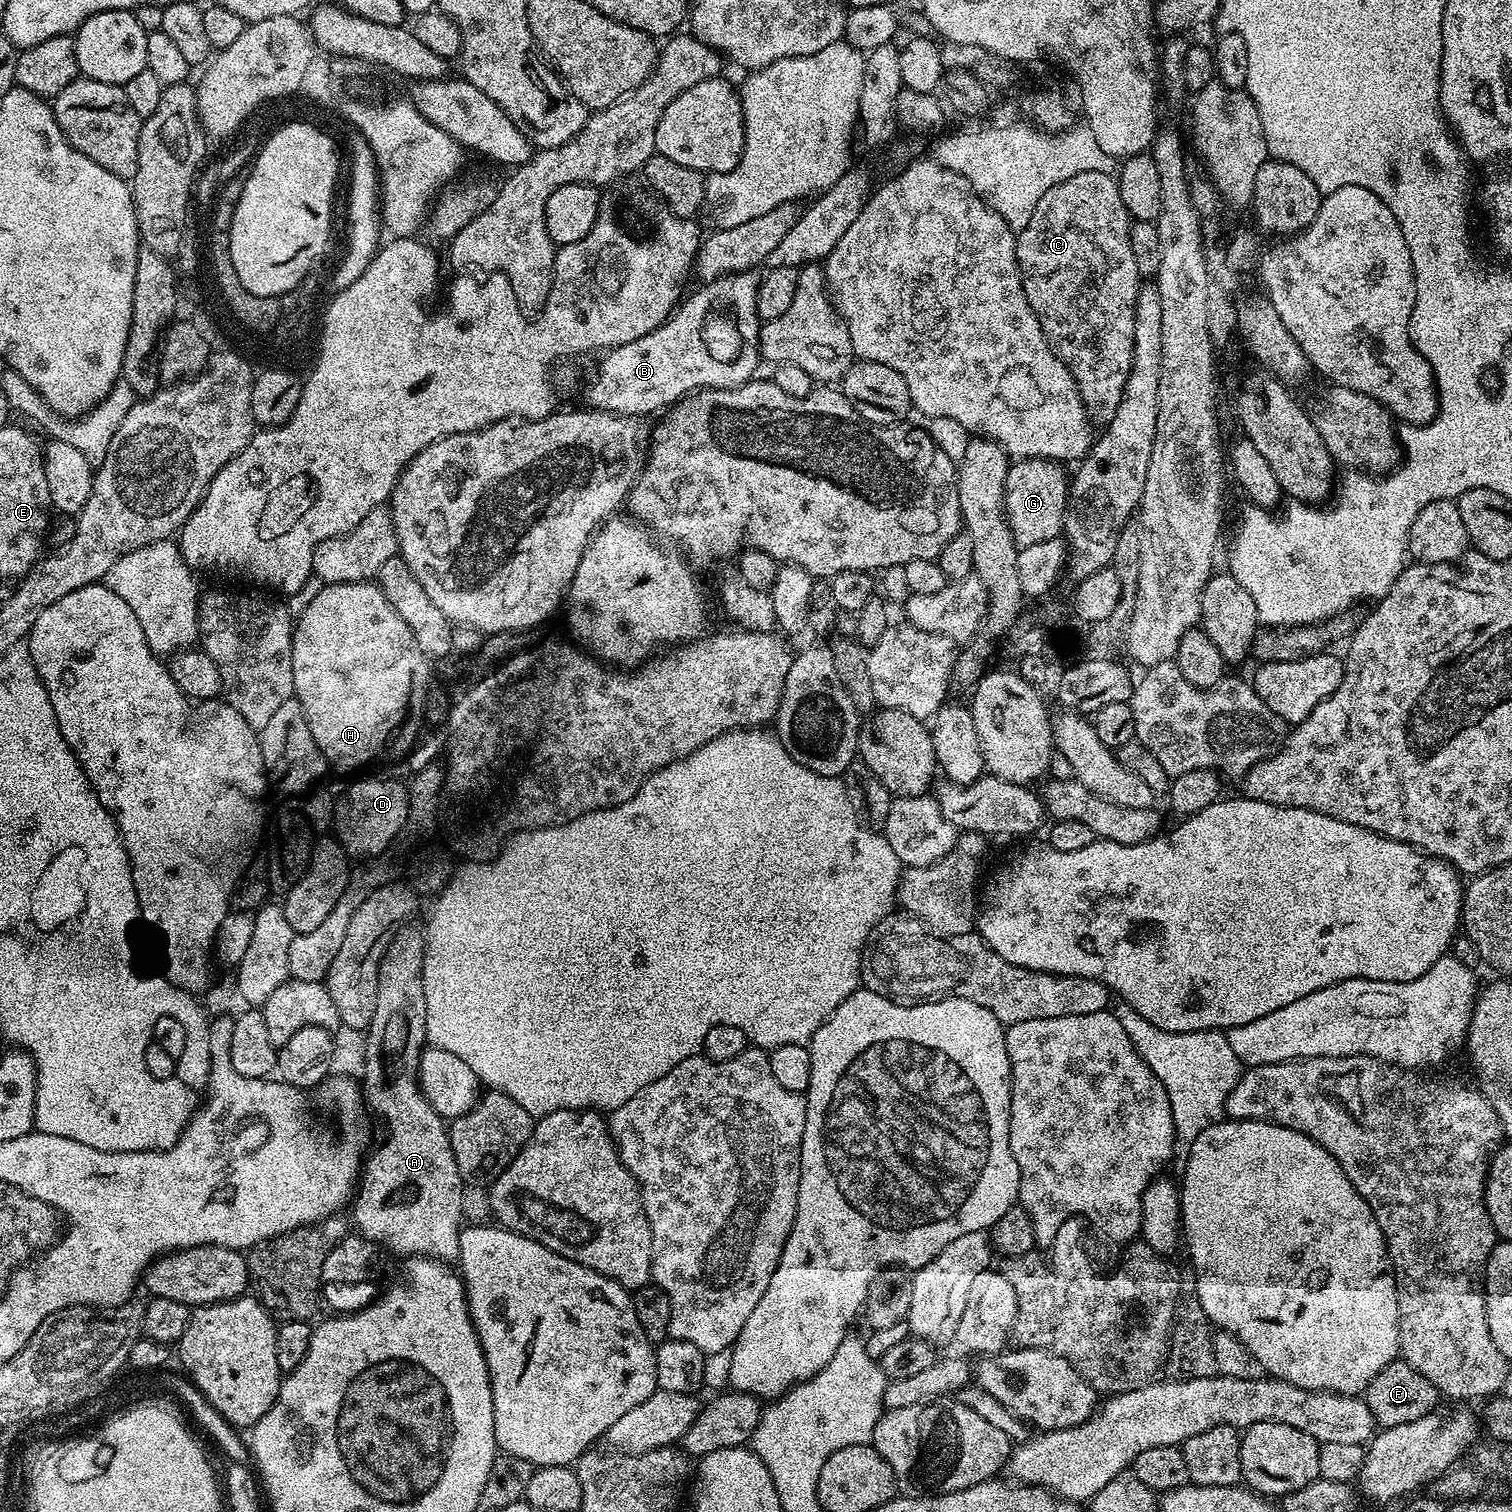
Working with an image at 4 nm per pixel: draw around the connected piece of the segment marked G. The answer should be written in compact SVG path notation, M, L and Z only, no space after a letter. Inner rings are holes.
M1020 458L1015 461L1014 475L1006 478L1004 514L1012 527L1012 537L1018 546L1043 540L1055 540L1061 535L1064 514L1068 510L1069 477L1057 461L1043 458ZM1032 471L1032 476L1028 476Z

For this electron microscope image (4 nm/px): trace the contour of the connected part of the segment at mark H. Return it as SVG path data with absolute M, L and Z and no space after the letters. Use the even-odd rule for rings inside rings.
M325 584L318 598L295 617L292 661L294 699L302 706L306 726L310 726L318 750L331 767L333 764L344 772L356 772L387 760L403 761L411 752L425 719L430 664L422 650L418 650L410 626L386 602L386 594L382 594L379 584Z

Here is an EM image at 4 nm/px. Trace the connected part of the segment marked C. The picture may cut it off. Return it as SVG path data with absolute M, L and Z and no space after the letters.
M1091 171L1075 174L1047 190L1039 199L1030 222L1016 237L1016 257L1026 302L1030 302L1030 310L1034 310L1048 345L1070 370L1084 409L1100 426L1112 421L1118 402L1122 402L1134 354L1134 310L1142 277L1130 246L1130 232L1130 217L1126 206L1122 206L1116 176L1111 171Z

